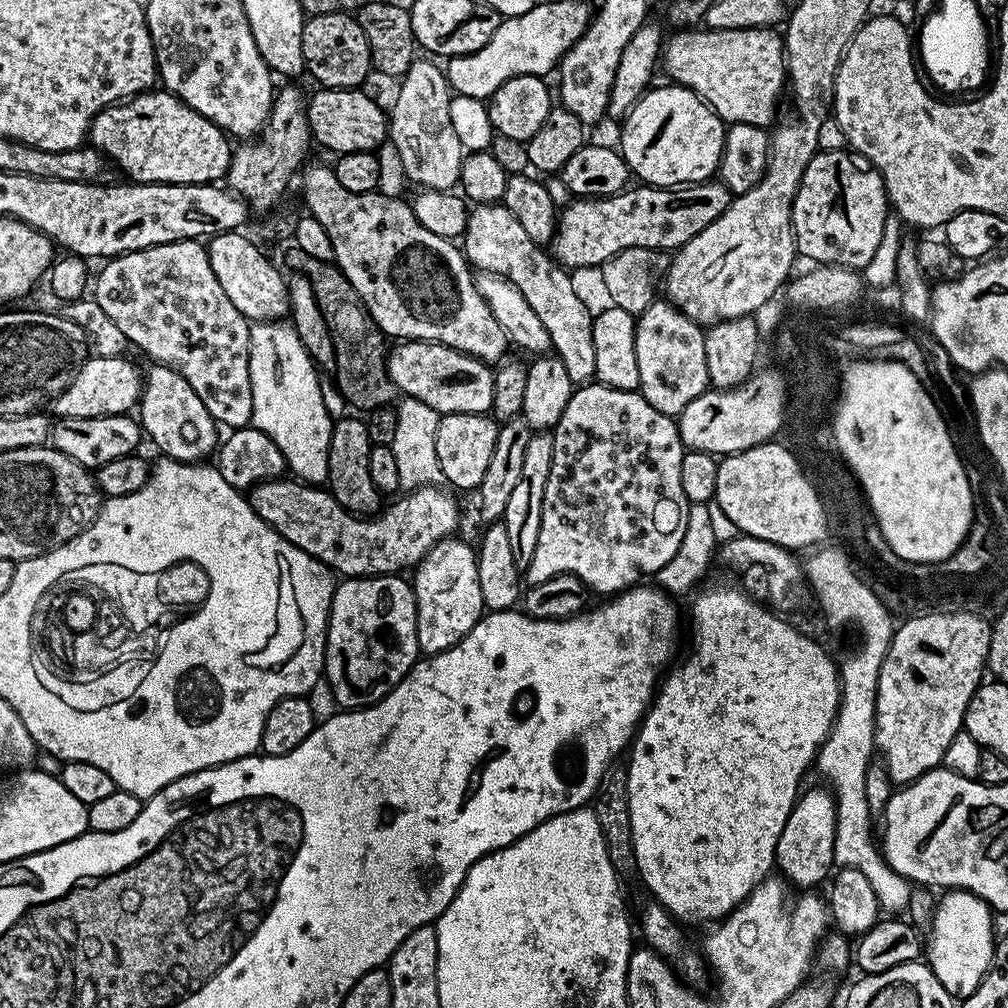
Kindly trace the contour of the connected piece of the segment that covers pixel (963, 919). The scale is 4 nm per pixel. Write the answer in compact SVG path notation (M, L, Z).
M948 890L939 897L930 938L926 940L926 963L953 998L963 998L978 990L982 978L992 967L992 936L994 912L985 900L963 890Z

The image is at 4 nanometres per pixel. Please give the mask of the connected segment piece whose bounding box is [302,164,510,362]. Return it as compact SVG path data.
M316 164L313 168L307 168L302 172L304 204L308 207L305 209L311 216L318 218L318 222L322 222L322 230L330 234L332 260L356 291L375 327L377 324L386 335L400 336L396 338L404 342L427 340L445 348L455 348L473 361L476 359L500 362L505 359L504 351L510 348L508 335L504 333L502 326L498 326L498 318L490 314L486 298L478 294L473 269L463 251L453 241L438 234L430 234L430 230L426 230L426 226L418 222L407 199L383 196L383 191L380 190L354 194L338 182L331 167L323 168Z

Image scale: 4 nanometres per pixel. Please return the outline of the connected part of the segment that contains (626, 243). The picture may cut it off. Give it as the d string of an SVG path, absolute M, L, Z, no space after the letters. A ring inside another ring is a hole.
M718 180L674 188L636 187L640 188L632 186L615 196L573 199L559 213L556 235L550 241L551 255L565 269L573 270L603 266L622 250L631 248L679 250L716 221L734 199Z

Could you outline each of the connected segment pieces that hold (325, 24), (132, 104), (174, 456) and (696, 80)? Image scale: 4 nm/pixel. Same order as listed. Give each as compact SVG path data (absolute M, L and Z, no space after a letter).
M347 11L323 12L308 16L302 30L302 58L307 75L317 80L321 89L350 88L359 89L373 71L372 47L355 15Z
M149 90L141 92L121 103L113 104L110 108L104 108L92 119L90 125L90 144L91 147L97 148L98 151L103 152L117 169L120 168L125 172L127 179L132 182L139 182L142 184L210 184L213 182L220 182L227 177L228 167L232 161L232 153L234 151L233 145L230 143L229 137L226 135L223 128L219 128L214 122L210 122L202 114L198 114L190 106L186 106L183 100L178 96L173 96L167 90Z
M153 363L149 372L142 376L142 387L138 401L138 423L143 435L148 436L161 448L169 460L200 462L211 457L218 447L218 425L202 406L202 398L194 394L190 382L172 368Z
M771 27L767 28L710 28L707 30L678 30L668 42L665 43L662 52L662 66L666 68L671 77L669 79L675 83L689 88L696 95L701 96L706 103L708 103L713 110L720 116L721 120L728 124L753 124L759 128L771 125L772 111L776 108L776 103L780 100L780 95L785 95L786 92L786 57L784 55L784 41L779 31L773 30Z

